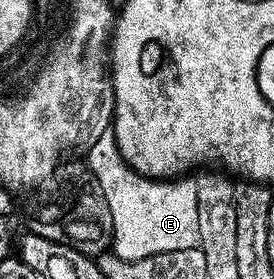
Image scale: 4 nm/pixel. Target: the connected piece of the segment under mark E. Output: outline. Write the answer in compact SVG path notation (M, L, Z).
M114 131L101 134L85 152L87 169L101 182L109 214L113 214L111 248L121 260L140 260L173 250L199 247L197 186L191 178L156 180L133 170L119 153Z

